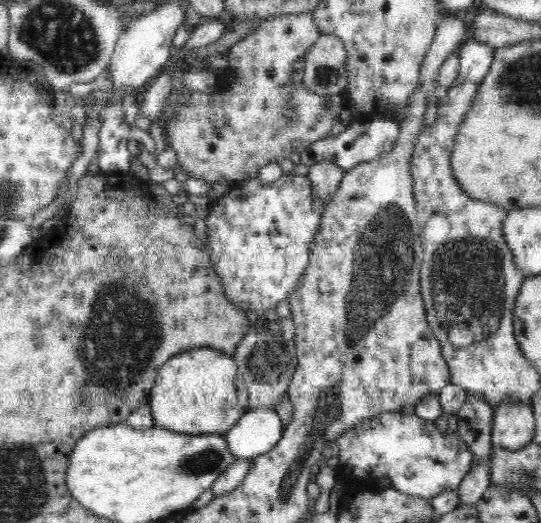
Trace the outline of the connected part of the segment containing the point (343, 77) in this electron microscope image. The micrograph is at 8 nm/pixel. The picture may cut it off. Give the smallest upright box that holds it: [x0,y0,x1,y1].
[303,33,348,95]

